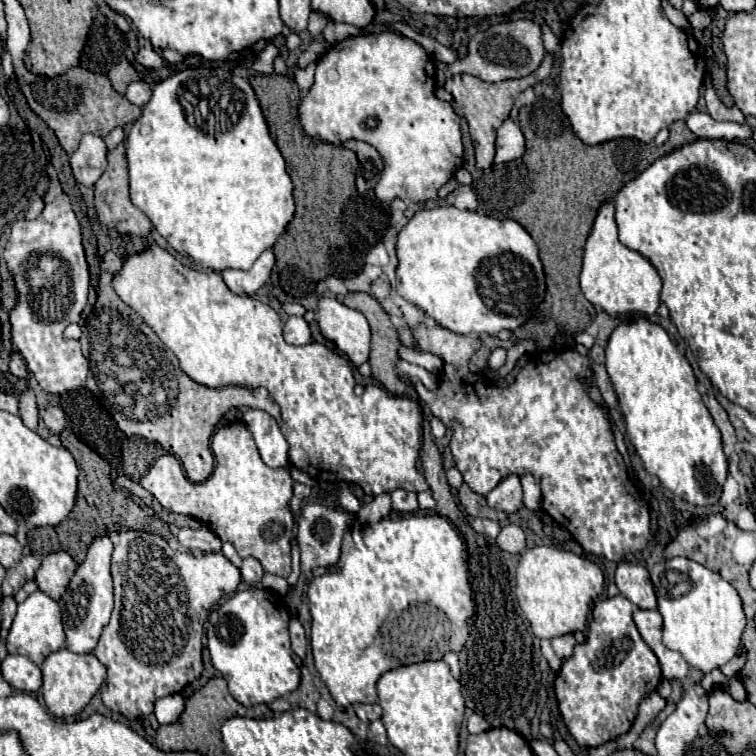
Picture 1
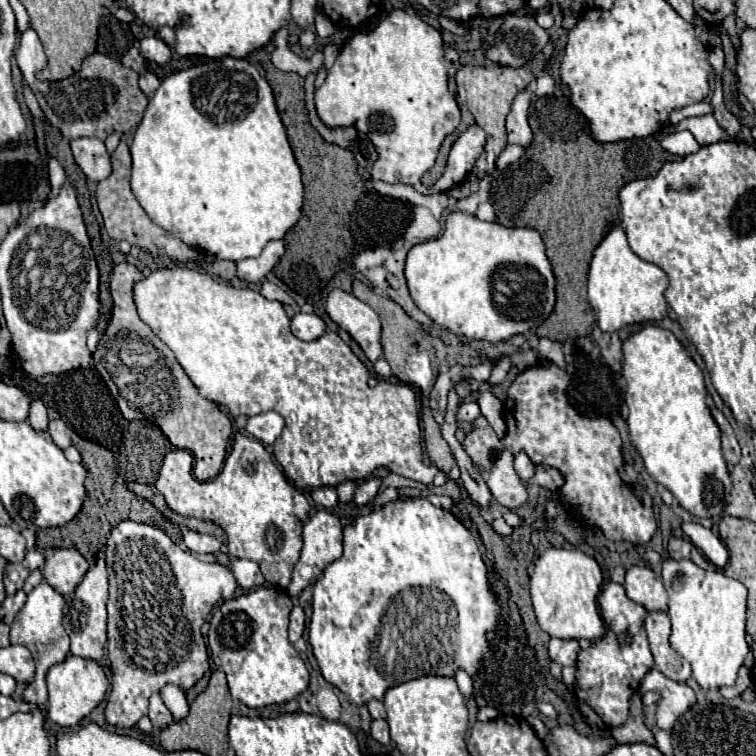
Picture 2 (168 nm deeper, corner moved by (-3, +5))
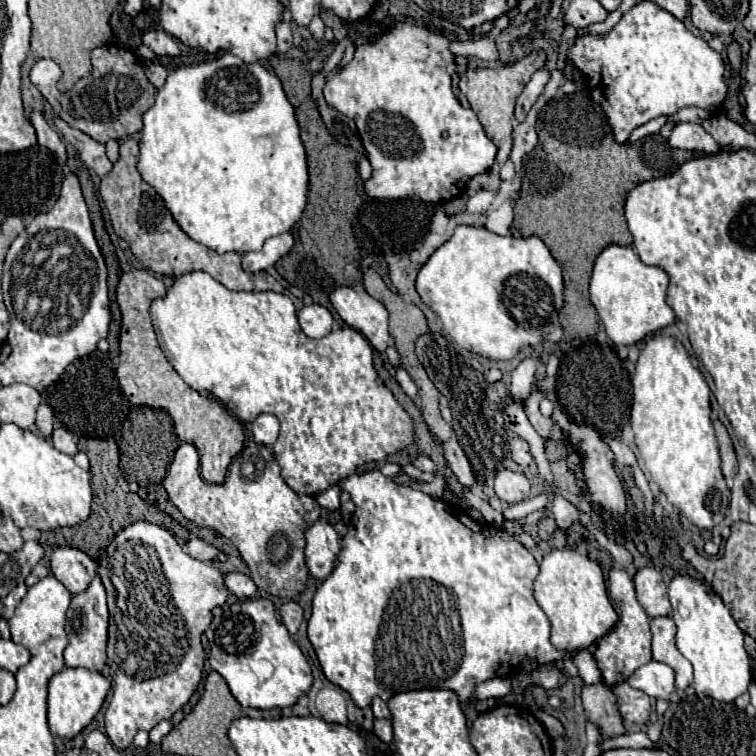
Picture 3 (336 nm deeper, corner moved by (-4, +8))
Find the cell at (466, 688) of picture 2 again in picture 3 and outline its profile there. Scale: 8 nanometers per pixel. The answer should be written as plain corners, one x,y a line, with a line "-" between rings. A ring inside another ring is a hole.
492,678
474,686
472,698
502,698
510,692
510,682
506,678

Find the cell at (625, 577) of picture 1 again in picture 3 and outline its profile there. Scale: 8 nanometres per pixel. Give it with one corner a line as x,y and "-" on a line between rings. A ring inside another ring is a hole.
652,566
640,568
632,580
636,586
638,602
642,604
650,618
668,616
672,612
672,604
668,600
668,586
656,568

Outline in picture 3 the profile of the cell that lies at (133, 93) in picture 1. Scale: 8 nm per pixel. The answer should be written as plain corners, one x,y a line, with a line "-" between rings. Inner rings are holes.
150,62
150,64
146,64
146,78
154,84
154,88
162,88
162,84
164,84
164,80
166,80
166,70
164,70
164,66
160,66
160,64
154,64
154,62

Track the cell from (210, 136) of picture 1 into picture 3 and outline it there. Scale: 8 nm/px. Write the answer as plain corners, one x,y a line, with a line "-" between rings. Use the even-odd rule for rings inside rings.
224,54
216,60
202,62
196,66
184,66
176,68
168,74
166,84
156,92
156,102
154,106
144,112
144,128
142,128
142,138
140,138
140,156
138,156
138,172
144,178
146,184
150,184
164,204
168,206
174,222
196,242
204,244
210,250
216,250
220,254
224,252
252,252
252,250
262,250
262,244
266,238
278,236
282,232
288,232
300,218
306,208
306,192
308,192
308,168
306,168
306,154
304,146
300,140
300,128
294,118
294,108
288,102
280,80
270,74
262,64
252,62
240,62
234,54

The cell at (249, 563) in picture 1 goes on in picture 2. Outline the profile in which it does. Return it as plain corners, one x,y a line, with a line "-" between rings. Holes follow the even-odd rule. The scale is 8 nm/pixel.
233,559
231,561
231,571
237,579
237,585
243,587
245,591
249,589
257,589
261,587
265,581
263,581
263,575
259,571
259,565
255,565
255,561
249,561
249,559

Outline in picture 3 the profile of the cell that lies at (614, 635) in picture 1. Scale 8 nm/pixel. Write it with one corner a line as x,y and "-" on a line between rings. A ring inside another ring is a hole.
612,568
610,570
610,576
608,576
608,594
616,606
616,612
618,612
618,624
598,640
598,648
594,652
594,660
602,672
602,682
606,686
618,686
622,682
626,682
632,672
636,668
640,668
642,664
648,664
652,660
652,654
650,654
650,618
648,614
644,612
644,608
638,604
636,600
636,592
634,592
634,584
632,584
632,578
626,570
618,570
618,568

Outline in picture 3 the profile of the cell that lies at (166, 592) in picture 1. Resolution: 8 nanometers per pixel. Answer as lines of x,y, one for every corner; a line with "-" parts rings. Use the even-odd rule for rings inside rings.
134,522
126,526
106,546
100,560
100,576
108,590
110,628
108,628
108,660
112,668
114,694
106,708
104,722
106,734
120,750
128,748
138,730
152,730
160,720
170,718
176,710
190,700
204,668
204,648
200,638
208,628
212,616
210,610
222,606
228,600
228,588
224,586
224,574
210,562
200,562
188,556
172,532
150,522
-
110,584
116,590
110,602

